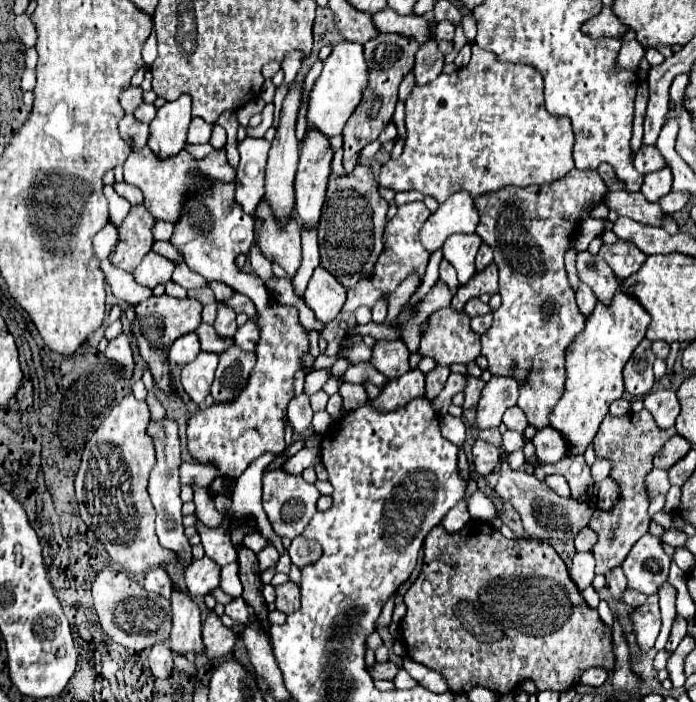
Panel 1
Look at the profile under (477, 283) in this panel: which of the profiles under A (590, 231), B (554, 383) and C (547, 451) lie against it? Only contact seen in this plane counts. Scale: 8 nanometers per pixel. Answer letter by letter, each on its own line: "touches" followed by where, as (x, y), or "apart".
A: apart
B: touches (497, 276)
C: apart

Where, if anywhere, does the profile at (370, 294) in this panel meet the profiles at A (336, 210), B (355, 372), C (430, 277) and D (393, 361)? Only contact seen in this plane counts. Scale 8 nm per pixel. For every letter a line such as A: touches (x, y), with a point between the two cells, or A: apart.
A: touches (360, 278)
B: apart
C: apart
D: apart

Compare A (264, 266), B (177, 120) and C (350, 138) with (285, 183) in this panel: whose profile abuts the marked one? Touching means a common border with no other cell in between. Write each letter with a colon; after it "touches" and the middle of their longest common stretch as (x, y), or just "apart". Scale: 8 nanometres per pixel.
A: apart
B: apart
C: apart

